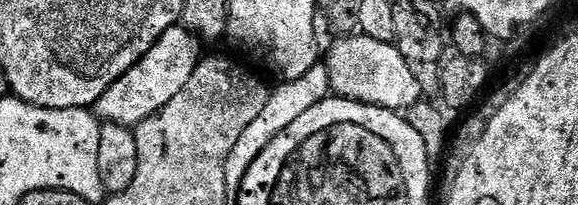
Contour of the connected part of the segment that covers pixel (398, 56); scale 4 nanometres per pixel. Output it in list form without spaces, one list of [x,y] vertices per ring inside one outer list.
[[[343,36],[331,46],[327,54],[325,65],[331,77],[332,91],[340,98],[350,98],[352,103],[380,106],[386,110],[406,112],[413,104],[417,104],[424,97],[423,90],[419,87],[419,78],[410,62],[400,52],[398,45],[362,36]]]

